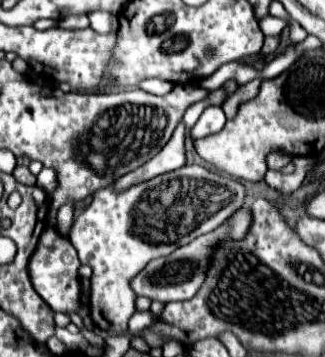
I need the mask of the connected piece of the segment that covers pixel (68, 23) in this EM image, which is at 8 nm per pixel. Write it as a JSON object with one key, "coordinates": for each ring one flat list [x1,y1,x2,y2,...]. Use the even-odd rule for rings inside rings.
{"coordinates":[[68,16,58,22,63,29,84,29,89,27,90,22,87,16]]}

